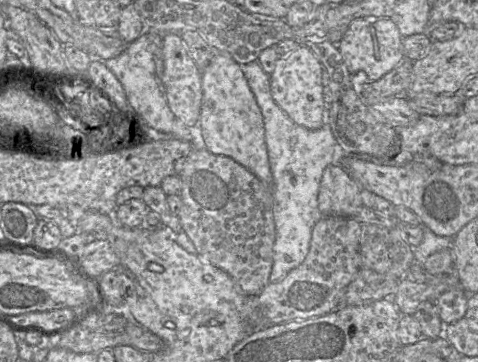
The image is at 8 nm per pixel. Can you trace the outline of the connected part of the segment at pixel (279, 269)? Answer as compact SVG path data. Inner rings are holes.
M258 60L242 65L243 73L249 87L262 111L265 129L265 141L269 164L273 178L272 191L274 195L274 222L276 237L273 246L273 267L270 282L282 280L292 269L303 263L310 249L314 226L324 217L318 206L318 194L324 170L332 163L340 163L345 156L337 143L331 128L324 124L318 129L308 129L295 123L274 101L270 88L270 75L265 73Z

